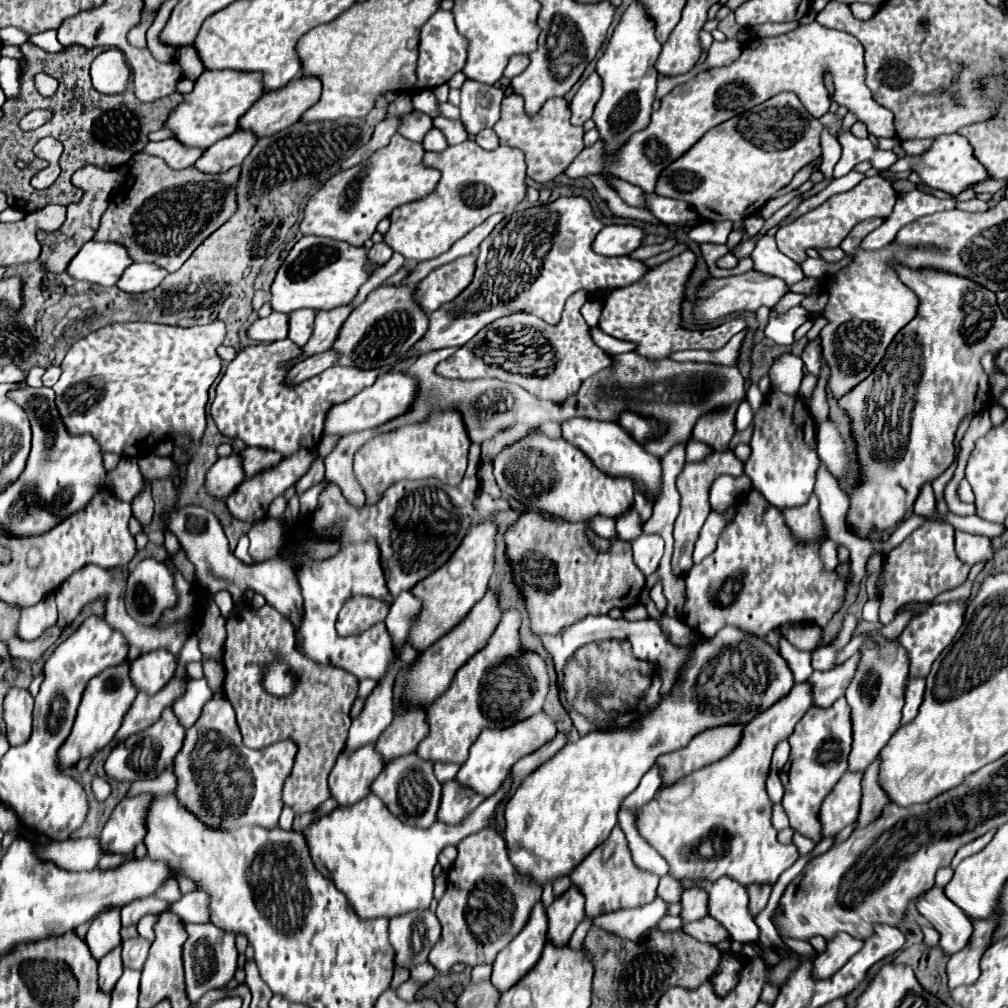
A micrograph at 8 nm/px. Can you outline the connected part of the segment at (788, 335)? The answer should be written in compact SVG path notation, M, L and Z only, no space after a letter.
M794 306L786 314L782 314L782 316L772 314L770 316L770 322L766 326L766 336L768 338L774 338L774 342L784 344L784 346L786 344L792 344L794 330L800 324L804 324L806 320L808 320L808 312L802 306Z

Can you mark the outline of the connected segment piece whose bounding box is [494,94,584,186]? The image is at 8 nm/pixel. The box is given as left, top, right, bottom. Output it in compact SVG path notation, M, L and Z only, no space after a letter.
M510 94L502 100L502 116L494 124L494 132L498 134L500 144L514 146L524 152L528 166L526 176L540 186L546 186L548 182L562 176L568 164L572 164L572 160L584 150L584 130L570 124L570 108L564 98L548 100L544 108L534 118L530 118L524 112L524 100L520 100L520 96L516 94Z

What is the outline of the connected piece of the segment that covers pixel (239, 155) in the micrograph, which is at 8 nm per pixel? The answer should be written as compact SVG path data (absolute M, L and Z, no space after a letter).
M238 128L234 134L212 144L204 152L204 158L196 162L196 168L202 172L224 172L232 166L240 166L256 142L258 136L254 132Z

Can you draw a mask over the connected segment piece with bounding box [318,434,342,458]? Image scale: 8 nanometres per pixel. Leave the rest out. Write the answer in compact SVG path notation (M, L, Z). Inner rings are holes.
M324 434L322 440L320 440L320 446L318 446L318 456L320 456L320 458L326 458L326 456L334 450L334 446L338 444L340 438L342 438L342 436L328 436L328 434Z

